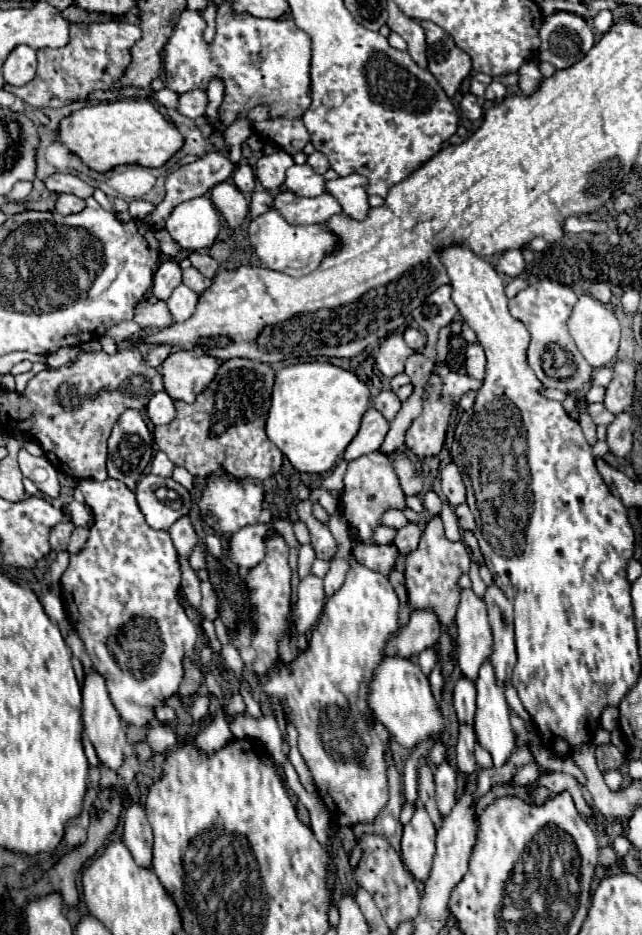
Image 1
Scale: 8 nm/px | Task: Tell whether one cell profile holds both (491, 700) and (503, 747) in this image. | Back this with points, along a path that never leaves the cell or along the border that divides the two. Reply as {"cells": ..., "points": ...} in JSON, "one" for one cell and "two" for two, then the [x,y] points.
{"cells":"one","points":[[496,724]]}

